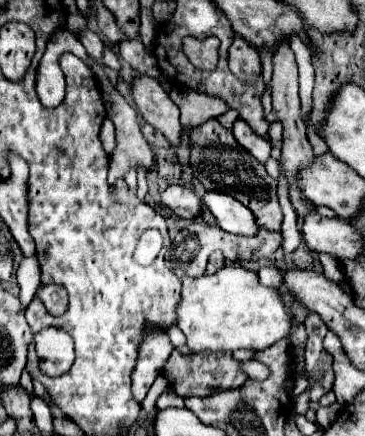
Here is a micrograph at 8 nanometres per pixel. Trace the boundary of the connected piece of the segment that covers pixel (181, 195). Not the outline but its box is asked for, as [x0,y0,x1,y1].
[160,186,202,218]

